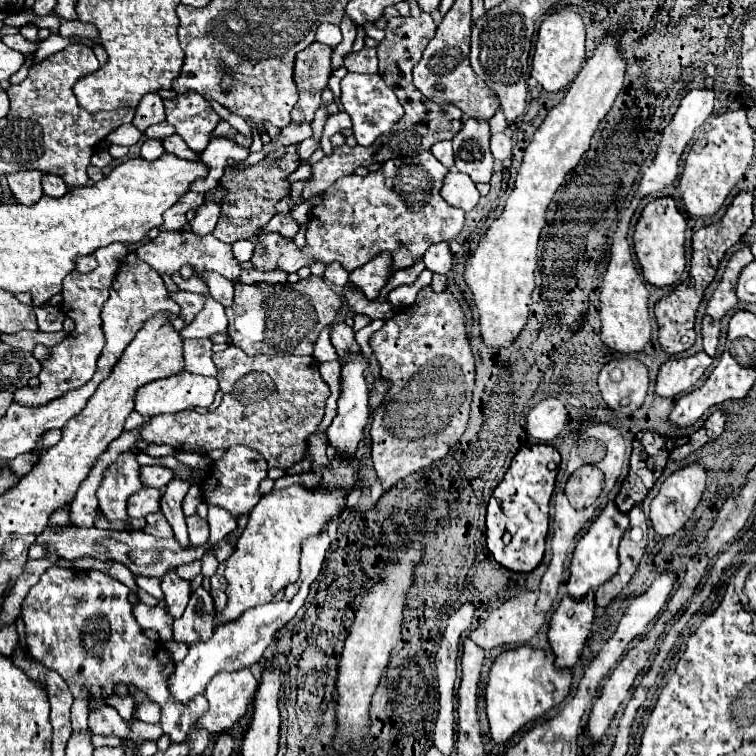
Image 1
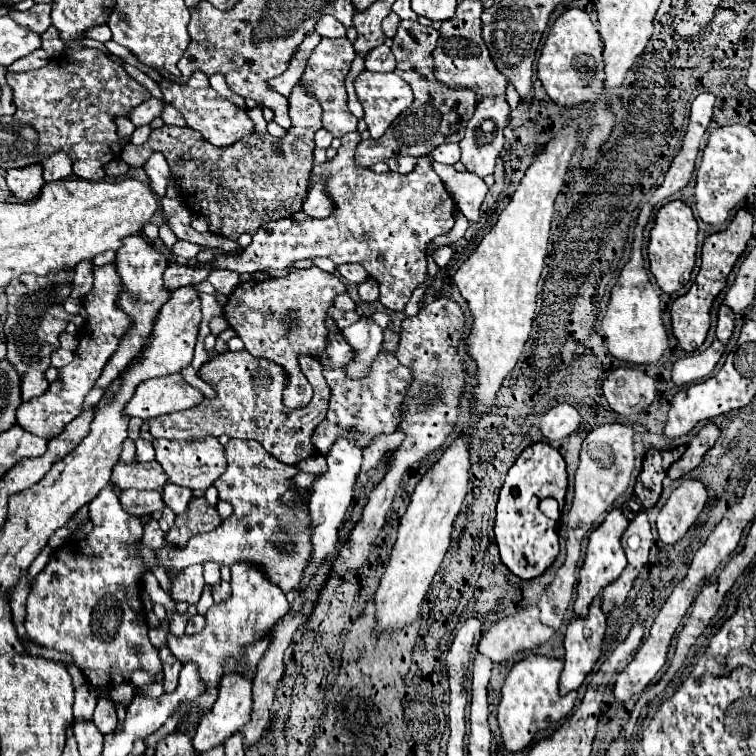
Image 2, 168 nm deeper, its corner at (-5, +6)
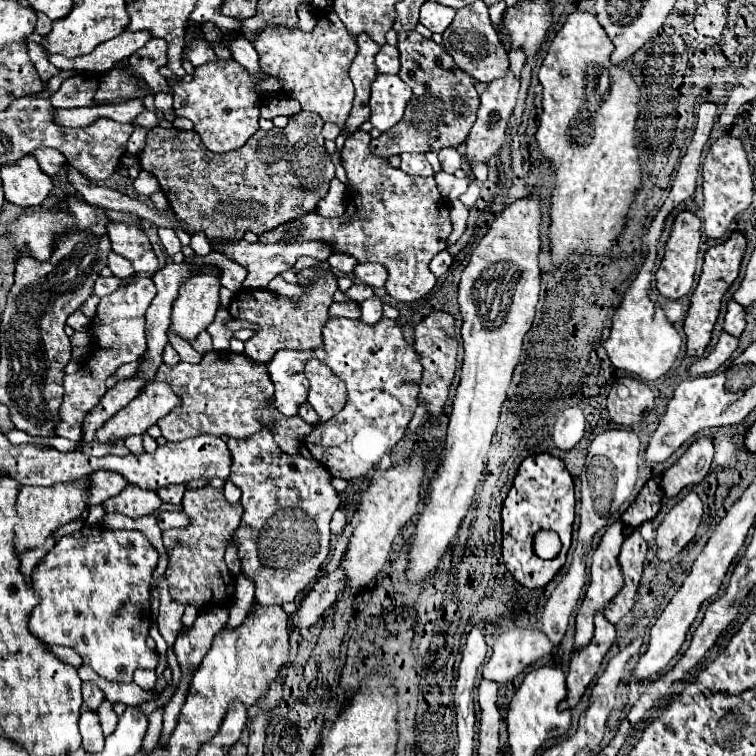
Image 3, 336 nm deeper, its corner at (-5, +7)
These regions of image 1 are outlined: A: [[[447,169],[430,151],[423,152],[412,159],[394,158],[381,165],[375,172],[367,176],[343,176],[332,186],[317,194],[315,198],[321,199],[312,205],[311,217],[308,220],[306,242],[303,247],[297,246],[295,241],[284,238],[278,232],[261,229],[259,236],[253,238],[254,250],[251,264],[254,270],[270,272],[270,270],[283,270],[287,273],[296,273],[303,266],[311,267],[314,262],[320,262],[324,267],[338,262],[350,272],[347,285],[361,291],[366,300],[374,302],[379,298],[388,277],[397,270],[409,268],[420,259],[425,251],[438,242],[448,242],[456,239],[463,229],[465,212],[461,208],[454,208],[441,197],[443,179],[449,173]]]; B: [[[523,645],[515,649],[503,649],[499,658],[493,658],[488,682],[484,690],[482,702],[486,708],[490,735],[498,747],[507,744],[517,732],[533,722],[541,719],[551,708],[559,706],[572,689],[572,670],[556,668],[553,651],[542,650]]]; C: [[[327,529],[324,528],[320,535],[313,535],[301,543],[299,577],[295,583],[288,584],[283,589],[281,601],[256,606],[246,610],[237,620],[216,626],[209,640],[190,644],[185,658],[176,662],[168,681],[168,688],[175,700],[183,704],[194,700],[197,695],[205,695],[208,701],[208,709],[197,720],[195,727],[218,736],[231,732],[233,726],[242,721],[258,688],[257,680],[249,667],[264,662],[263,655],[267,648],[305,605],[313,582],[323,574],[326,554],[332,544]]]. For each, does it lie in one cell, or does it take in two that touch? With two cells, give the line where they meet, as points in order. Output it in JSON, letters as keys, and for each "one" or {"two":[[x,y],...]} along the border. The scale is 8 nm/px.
{"A":{"two":[[350,273],[356,267],[367,263],[376,255],[386,252],[390,260],[389,275]]},"B":"one","C":{"two":[[248,667],[217,673],[208,682],[204,689],[204,694]]}}

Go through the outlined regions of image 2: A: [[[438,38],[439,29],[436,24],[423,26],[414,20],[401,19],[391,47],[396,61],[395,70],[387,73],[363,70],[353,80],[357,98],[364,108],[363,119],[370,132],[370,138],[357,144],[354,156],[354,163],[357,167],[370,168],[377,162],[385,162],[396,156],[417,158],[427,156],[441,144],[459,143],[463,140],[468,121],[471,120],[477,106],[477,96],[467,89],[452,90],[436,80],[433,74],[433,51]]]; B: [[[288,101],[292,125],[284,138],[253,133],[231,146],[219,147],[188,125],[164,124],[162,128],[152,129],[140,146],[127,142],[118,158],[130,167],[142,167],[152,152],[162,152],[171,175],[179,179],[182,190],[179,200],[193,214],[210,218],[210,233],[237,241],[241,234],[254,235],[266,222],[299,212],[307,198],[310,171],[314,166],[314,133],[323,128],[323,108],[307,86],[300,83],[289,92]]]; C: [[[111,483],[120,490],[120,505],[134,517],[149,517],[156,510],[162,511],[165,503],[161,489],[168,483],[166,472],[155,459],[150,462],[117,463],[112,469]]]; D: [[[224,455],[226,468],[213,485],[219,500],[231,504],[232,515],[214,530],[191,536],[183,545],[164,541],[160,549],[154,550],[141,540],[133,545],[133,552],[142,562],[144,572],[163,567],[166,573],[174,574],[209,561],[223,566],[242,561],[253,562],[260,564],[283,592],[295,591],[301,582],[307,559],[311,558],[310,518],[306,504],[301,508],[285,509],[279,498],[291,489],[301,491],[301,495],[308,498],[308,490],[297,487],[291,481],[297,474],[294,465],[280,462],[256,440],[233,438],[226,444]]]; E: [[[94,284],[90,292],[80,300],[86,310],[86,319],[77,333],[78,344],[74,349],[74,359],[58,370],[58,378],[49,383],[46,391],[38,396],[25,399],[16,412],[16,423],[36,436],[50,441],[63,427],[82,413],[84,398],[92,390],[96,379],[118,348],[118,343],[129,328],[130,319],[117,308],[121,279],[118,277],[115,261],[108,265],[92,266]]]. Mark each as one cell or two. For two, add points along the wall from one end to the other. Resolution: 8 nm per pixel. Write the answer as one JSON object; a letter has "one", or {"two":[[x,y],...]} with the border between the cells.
{"A":{"two":[[392,71],[407,83],[413,98],[411,103],[389,124],[379,137],[370,137]]},"B":"one","C":{"two":[[123,491],[128,488],[158,489],[160,491]]},"D":"one","E":"one"}

